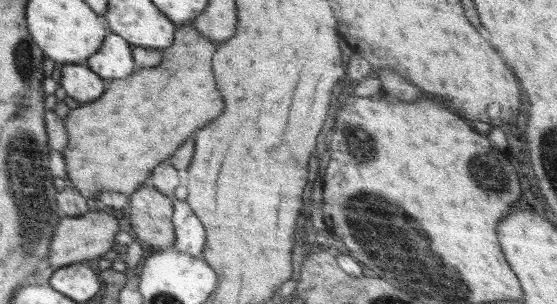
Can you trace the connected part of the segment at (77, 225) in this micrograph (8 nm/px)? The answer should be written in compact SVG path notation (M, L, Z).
M100 206L80 217L63 217L59 223L60 230L56 230L56 242L50 242L51 256L46 262L48 266L56 268L101 258L104 252L114 246L115 234L118 232L118 220L114 216L108 216L108 210Z

